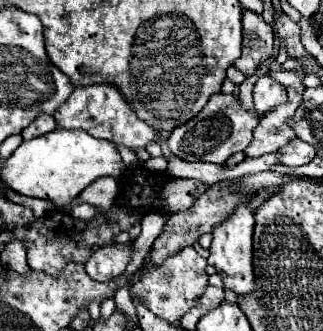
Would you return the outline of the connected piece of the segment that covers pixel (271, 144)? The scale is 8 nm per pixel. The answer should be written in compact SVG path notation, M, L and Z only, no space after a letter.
M287 90L287 92L289 92L289 100L283 106L277 106L275 110L263 114L263 118L259 120L257 128L253 130L253 142L245 150L247 156L255 158L267 152L277 152L283 146L287 146L291 138L297 138L295 130L287 126L287 118L291 118L291 114L297 110L301 102L295 90Z

